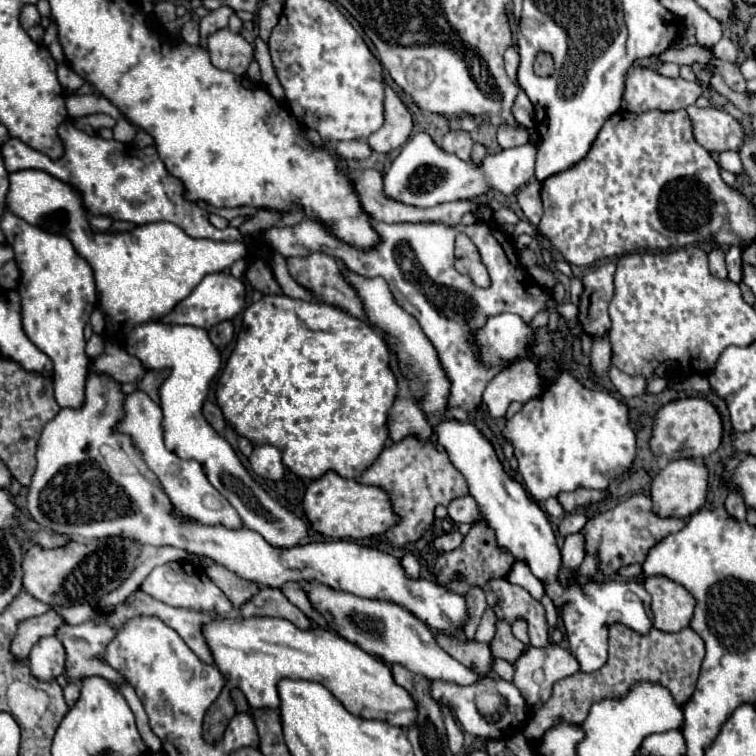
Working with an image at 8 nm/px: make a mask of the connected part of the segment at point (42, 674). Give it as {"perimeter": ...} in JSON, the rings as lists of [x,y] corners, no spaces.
{"perimeter":[[[55,636],[41,638],[27,658],[31,674],[41,682],[55,680],[65,670],[65,648]]]}

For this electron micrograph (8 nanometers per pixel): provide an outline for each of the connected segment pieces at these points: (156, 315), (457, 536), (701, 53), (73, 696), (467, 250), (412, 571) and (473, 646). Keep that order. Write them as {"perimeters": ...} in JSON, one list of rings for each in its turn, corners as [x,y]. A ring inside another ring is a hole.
{"perimeters":[[[[19,170],[9,174],[9,194],[7,194],[7,208],[15,216],[23,218],[25,222],[39,226],[47,232],[67,236],[77,254],[83,256],[89,266],[93,268],[95,284],[97,284],[97,296],[99,296],[99,310],[109,318],[109,330],[113,338],[125,338],[135,326],[161,320],[167,316],[177,302],[187,298],[191,290],[203,280],[203,276],[221,272],[229,268],[233,262],[241,260],[247,256],[247,244],[243,242],[215,242],[215,240],[195,240],[187,236],[181,228],[169,222],[153,222],[145,226],[137,226],[131,234],[95,234],[91,232],[87,218],[85,218],[85,208],[81,204],[81,196],[77,190],[73,190],[69,184],[53,178],[47,172],[41,170]]],[[[453,530],[453,532],[449,532],[449,534],[439,536],[439,538],[435,540],[435,546],[433,546],[433,548],[435,548],[435,552],[449,552],[449,550],[459,548],[461,542],[463,542],[463,534],[461,534],[459,530]]],[[[697,44],[697,46],[687,46],[685,50],[673,50],[673,48],[669,48],[665,54],[659,56],[659,62],[675,62],[675,64],[701,62],[701,64],[707,64],[709,58],[711,58],[711,52],[703,50],[703,48]]],[[[69,682],[69,684],[67,684],[67,688],[65,688],[63,692],[65,692],[67,706],[69,706],[69,708],[73,708],[73,704],[77,702],[77,698],[79,698],[79,694],[81,694],[81,686],[79,686],[77,682]]],[[[459,234],[459,240],[457,240],[457,254],[455,254],[455,268],[461,272],[461,274],[469,274],[471,280],[485,288],[489,286],[489,276],[487,276],[487,270],[479,258],[479,252],[475,248],[475,244],[465,236],[465,234]]],[[[405,554],[403,556],[403,568],[405,568],[405,572],[407,572],[409,578],[417,578],[421,564],[419,564],[419,560],[417,560],[415,554]]],[[[439,634],[437,644],[455,660],[465,664],[469,670],[477,672],[479,676],[485,676],[491,670],[493,664],[493,654],[489,652],[487,644],[479,644],[475,640],[457,640],[453,636]]]]}

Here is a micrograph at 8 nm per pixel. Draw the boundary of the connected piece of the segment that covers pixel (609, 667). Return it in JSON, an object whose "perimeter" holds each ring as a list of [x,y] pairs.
{"perimeter":[[[619,622],[611,624],[609,626],[609,660],[607,660],[607,664],[591,674],[577,672],[573,676],[559,680],[553,686],[551,698],[529,718],[523,734],[525,734],[525,738],[539,740],[545,734],[545,730],[549,730],[559,720],[565,720],[571,724],[581,724],[593,702],[603,700],[603,698],[619,698],[639,680],[663,684],[673,694],[675,702],[679,706],[683,706],[695,692],[703,656],[705,656],[705,644],[703,644],[701,636],[695,634],[691,628],[683,628],[675,634],[667,634],[667,632],[653,628],[647,636],[639,636],[625,624],[619,624]]]}

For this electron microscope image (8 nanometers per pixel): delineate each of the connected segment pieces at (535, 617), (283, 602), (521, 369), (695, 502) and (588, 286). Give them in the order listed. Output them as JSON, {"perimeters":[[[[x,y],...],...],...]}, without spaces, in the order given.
{"perimeters":[[[[497,578],[485,584],[485,596],[497,618],[507,620],[509,624],[513,624],[517,618],[525,618],[529,622],[531,646],[543,648],[549,644],[545,610],[537,600],[531,598],[531,594],[527,594],[527,590],[509,584],[507,578]]],[[[261,588],[251,600],[247,600],[239,608],[239,612],[245,618],[275,616],[275,618],[285,618],[285,620],[293,622],[301,630],[311,628],[309,618],[297,606],[293,606],[279,588]]],[[[525,358],[513,362],[489,382],[483,394],[483,402],[487,404],[493,418],[503,418],[511,402],[525,404],[533,396],[539,396],[545,386],[545,380],[539,380],[537,364]]],[[[681,458],[681,460],[673,460],[669,462],[655,478],[651,484],[651,498],[653,498],[653,510],[657,516],[669,518],[689,518],[691,514],[695,514],[707,500],[707,466],[699,464],[691,458]]],[[[607,262],[589,270],[583,276],[583,294],[579,302],[579,326],[587,336],[605,336],[610,330],[609,280],[615,274],[615,264]]]]}

